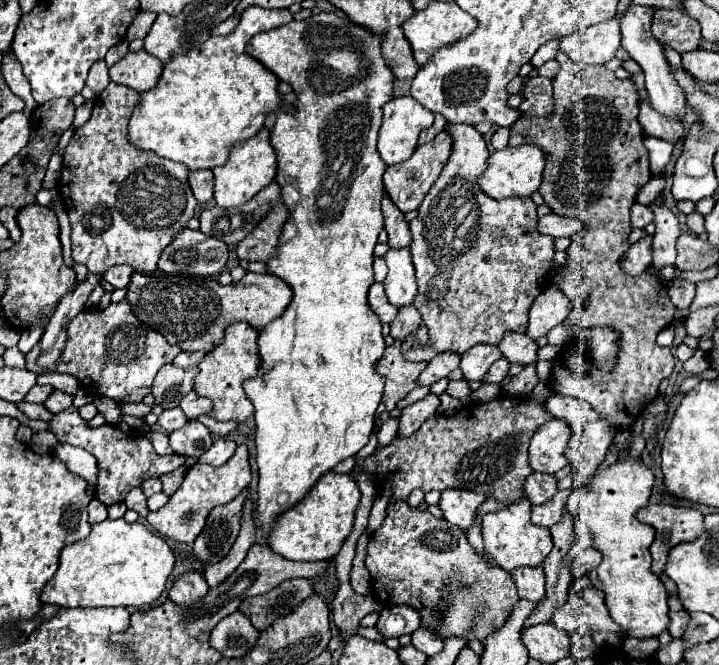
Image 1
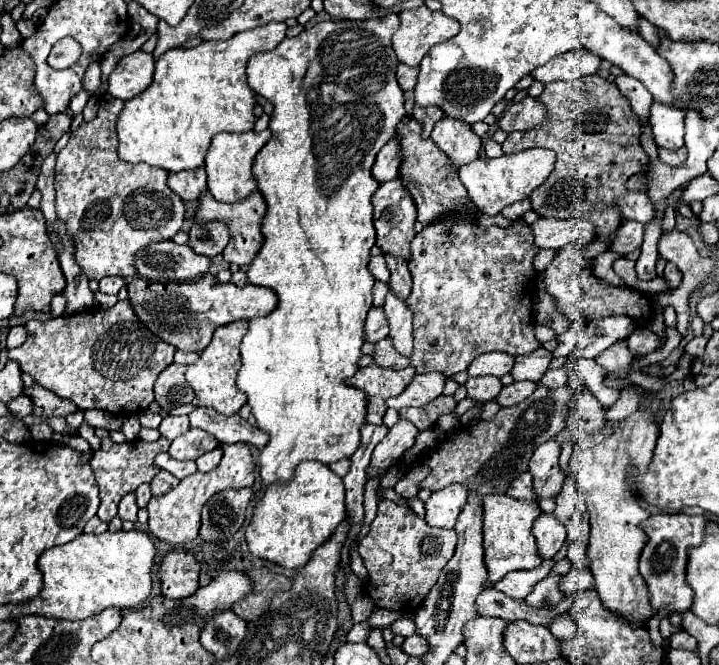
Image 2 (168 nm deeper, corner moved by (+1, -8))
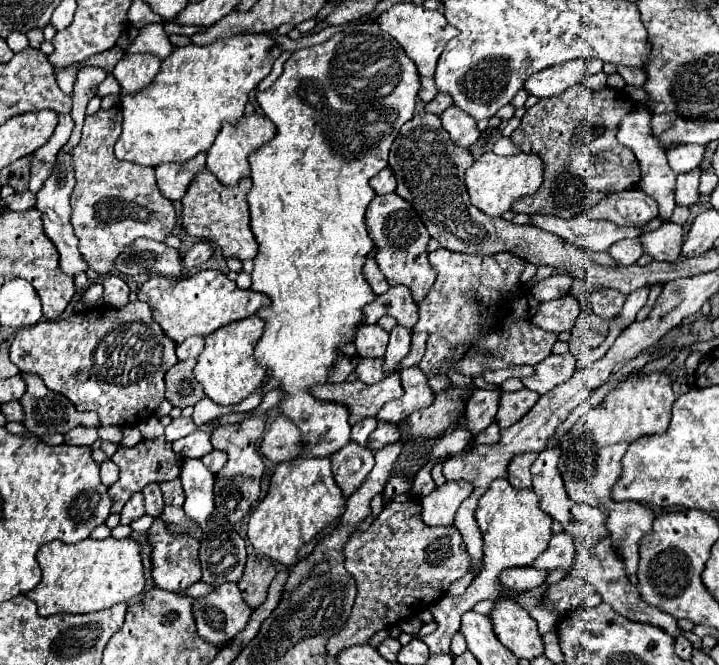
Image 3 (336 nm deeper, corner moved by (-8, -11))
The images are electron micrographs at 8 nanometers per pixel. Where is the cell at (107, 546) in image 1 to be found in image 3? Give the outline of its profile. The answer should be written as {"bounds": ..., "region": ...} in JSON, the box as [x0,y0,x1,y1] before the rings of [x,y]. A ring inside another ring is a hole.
{"bounds":[27,538,145,616],"region":[[[87,538],[71,546],[59,540],[49,542],[47,546],[41,546],[37,552],[37,562],[41,566],[43,578],[37,584],[37,588],[27,592],[27,596],[37,604],[39,616],[51,616],[59,612],[87,614],[111,608],[119,602],[129,602],[131,598],[139,596],[145,588],[139,552],[139,544],[131,538]]]}

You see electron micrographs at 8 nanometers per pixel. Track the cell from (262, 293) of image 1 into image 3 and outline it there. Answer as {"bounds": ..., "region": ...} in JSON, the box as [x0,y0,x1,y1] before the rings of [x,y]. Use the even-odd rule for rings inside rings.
{"bounds":[137,270,269,342],"region":[[[199,270],[185,278],[167,278],[151,276],[137,290],[137,298],[149,304],[153,320],[163,328],[163,332],[173,342],[183,342],[187,336],[209,336],[219,326],[243,320],[255,314],[261,306],[267,306],[269,300],[263,294],[253,290],[241,290],[219,270]]]}

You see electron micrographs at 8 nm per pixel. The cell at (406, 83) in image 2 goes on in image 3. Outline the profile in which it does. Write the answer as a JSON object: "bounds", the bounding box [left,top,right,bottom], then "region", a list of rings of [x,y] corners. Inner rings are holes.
{"bounds":[419,78,437,102],"region":[[[421,78],[421,90],[419,90],[419,98],[423,102],[431,102],[437,94],[437,88],[435,88],[435,82],[433,78]]]}

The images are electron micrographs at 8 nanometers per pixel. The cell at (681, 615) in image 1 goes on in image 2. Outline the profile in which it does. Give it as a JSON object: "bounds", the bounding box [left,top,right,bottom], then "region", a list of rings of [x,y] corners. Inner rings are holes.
{"bounds":[668,629,696,649],"region":[[[680,629],[680,631],[676,631],[676,633],[670,635],[670,643],[668,643],[668,645],[670,645],[672,649],[694,649],[696,639],[694,639],[688,631]]]}

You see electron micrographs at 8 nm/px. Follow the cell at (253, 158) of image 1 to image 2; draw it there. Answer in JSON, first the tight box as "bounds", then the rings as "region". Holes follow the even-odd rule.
{"bounds":[206,129,272,203],"region":[[[270,129],[256,133],[218,133],[218,137],[214,137],[212,145],[210,145],[210,153],[206,155],[206,173],[208,173],[208,191],[212,193],[212,197],[216,201],[222,203],[236,203],[236,201],[244,201],[250,193],[254,193],[258,189],[258,179],[252,173],[252,165],[254,159],[258,155],[258,151],[268,143],[268,139],[272,137]]]}

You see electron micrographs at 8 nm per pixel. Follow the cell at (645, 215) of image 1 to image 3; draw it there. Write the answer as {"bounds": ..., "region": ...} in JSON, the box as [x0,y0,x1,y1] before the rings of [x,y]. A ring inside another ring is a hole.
{"bounds":[607,238,643,266],"region":[[[635,238],[635,240],[619,240],[619,242],[615,242],[607,250],[607,254],[615,260],[617,266],[631,266],[643,254],[643,250],[639,248],[639,240]]]}

